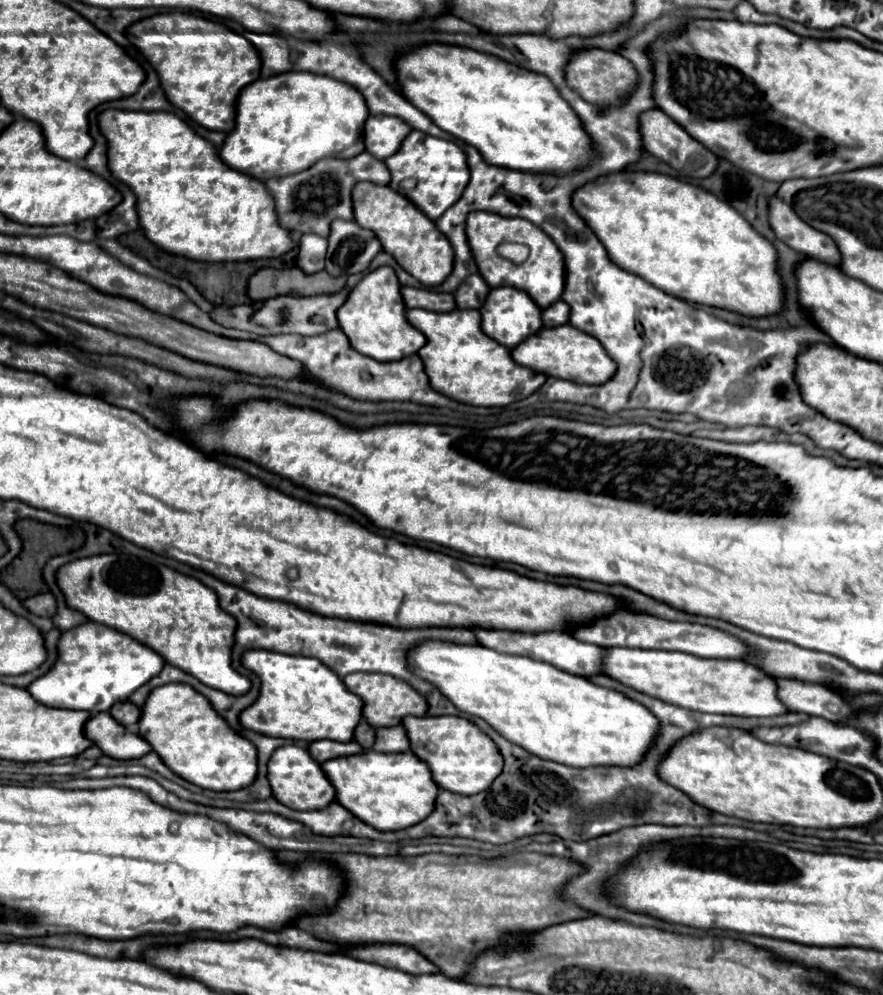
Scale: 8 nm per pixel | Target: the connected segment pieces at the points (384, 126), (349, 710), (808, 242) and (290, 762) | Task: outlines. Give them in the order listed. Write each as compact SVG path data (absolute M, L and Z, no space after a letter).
M392 115L368 117L364 127L364 143L366 143L366 149L376 159L384 161L386 157L390 157L400 149L400 143L410 131L412 127L400 117L392 117Z
M252 649L244 653L242 665L262 677L260 697L240 713L240 723L246 729L296 741L350 741L354 737L354 729L362 719L362 699L350 693L342 679L338 679L322 661Z
M778 197L770 199L770 225L780 241L784 241L794 251L816 261L828 261L830 265L840 265L842 257L836 243L810 225L806 225L790 207Z
M284 745L274 751L268 763L268 781L274 791L274 797L290 809L298 809L298 811L324 809L336 801L336 791L328 781L328 777L324 775L322 765L312 761L312 755L308 753L308 749L298 745Z

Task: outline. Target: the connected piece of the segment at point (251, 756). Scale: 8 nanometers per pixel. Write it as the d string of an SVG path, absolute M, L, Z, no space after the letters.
M168 683L156 687L142 707L142 717L138 721L138 733L152 745L152 749L162 757L162 761L182 779L212 791L236 791L252 785L256 779L256 747L246 737L232 731L232 727L212 709L212 703L186 683Z

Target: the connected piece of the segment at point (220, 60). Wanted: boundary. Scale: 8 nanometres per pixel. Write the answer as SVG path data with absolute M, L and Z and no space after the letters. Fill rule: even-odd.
M180 11L160 13L160 15L152 15L148 19L142 19L128 27L126 37L130 39L132 45L136 45L146 55L146 59L158 71L162 89L166 91L166 97L172 105L182 109L190 119L198 121L206 129L224 131L224 133L230 133L234 129L236 97L238 97L240 89L244 89L244 85L252 83L252 81L260 79L260 57L256 57L256 49L252 49L252 45L248 45L246 37L242 37L230 29L224 29L222 25L218 25L210 19L196 17L190 13L180 13ZM184 25L208 25L208 33L188 31Z

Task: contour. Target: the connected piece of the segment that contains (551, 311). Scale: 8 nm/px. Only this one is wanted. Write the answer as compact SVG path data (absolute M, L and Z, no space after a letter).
M556 301L552 303L548 309L542 311L542 319L544 319L544 327L558 327L568 323L570 317L570 307L564 301Z

